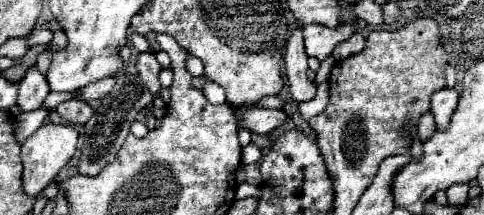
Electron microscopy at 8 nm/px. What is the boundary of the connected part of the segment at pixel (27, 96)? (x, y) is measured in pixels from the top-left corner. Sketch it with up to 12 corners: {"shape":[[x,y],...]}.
{"shape":[[30,66],[20,80],[18,106],[38,110],[48,94],[46,76]]}

